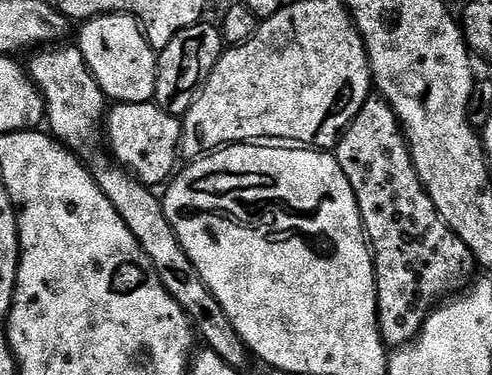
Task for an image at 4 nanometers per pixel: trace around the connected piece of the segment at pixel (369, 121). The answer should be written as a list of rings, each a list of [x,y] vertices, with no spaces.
[[[368,99],[363,104],[359,114],[351,120],[350,127],[343,130],[333,156],[353,187],[363,220],[363,232],[367,234],[371,246],[375,263],[379,333],[383,336],[383,344],[388,347],[409,345],[419,336],[427,316],[436,306],[448,295],[454,294],[458,285],[468,284],[467,272],[473,266],[469,247],[465,247],[463,240],[452,233],[451,228],[441,219],[437,207],[433,207],[429,195],[419,182],[415,164],[411,162],[411,151],[395,117],[395,110],[386,101]]]

